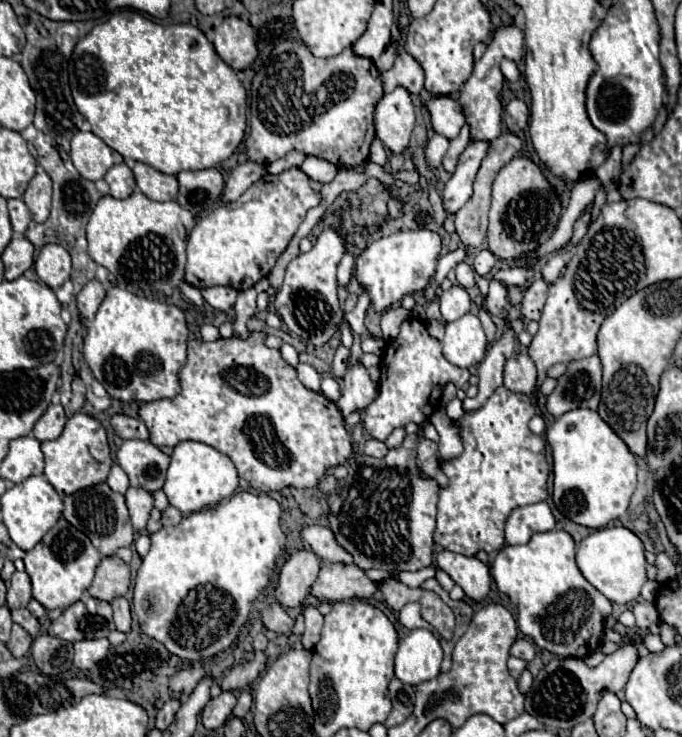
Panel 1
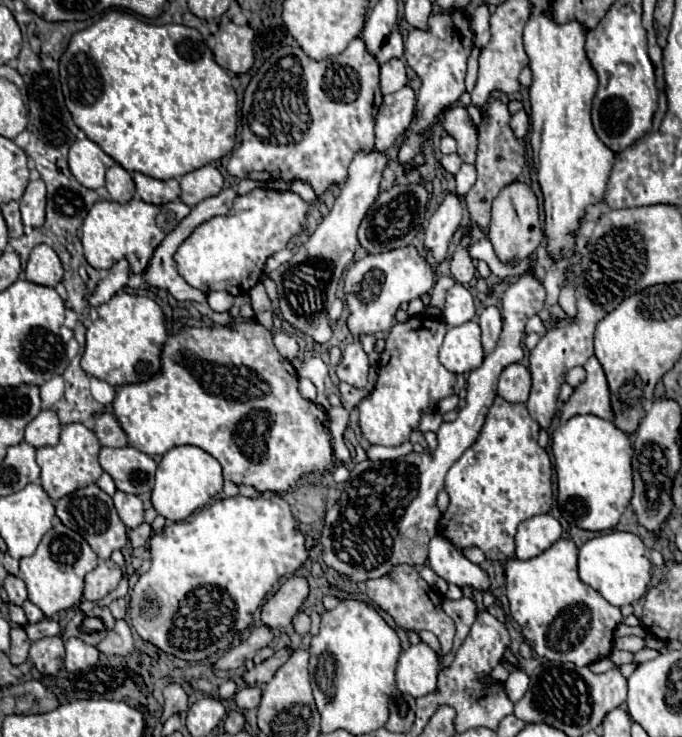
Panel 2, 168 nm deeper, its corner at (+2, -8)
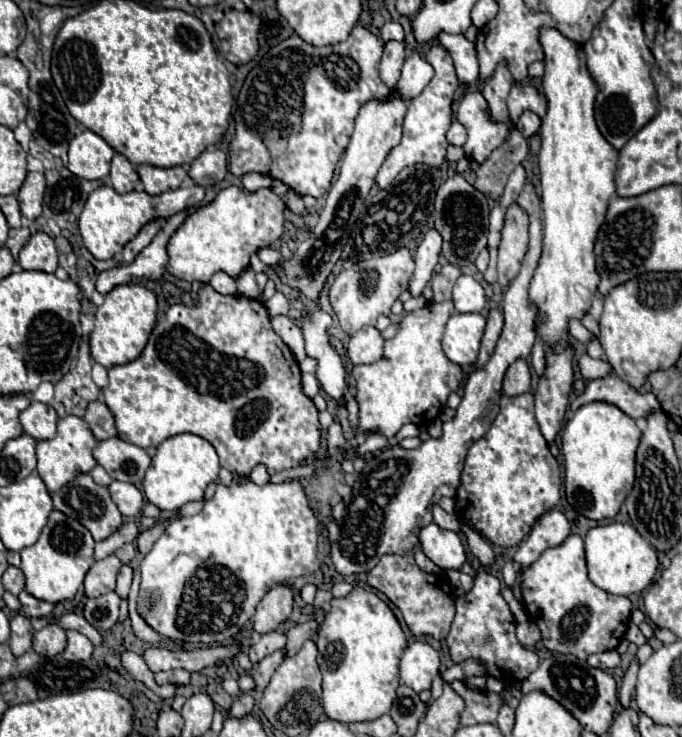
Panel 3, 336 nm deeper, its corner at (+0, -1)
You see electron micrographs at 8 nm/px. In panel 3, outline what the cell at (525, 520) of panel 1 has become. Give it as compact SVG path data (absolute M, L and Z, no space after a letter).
M552 509L544 513L532 527L530 535L526 541L520 543L514 561L518 561L522 567L530 565L532 561L538 559L538 555L548 549L560 545L566 537L570 535L570 523L564 517L564 513Z

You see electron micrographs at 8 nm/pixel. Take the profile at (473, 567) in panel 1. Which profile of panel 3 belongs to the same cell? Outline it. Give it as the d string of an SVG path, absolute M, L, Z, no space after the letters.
M436 523L420 531L420 547L442 569L460 569L466 563L464 543L458 533L440 529Z

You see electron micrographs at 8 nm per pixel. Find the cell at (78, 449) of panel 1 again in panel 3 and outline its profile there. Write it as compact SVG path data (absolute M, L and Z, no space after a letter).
M68 415L64 419L58 421L58 435L54 439L48 441L40 441L36 445L36 455L38 455L38 475L42 477L44 485L48 487L48 491L58 491L60 487L64 487L66 483L70 483L76 475L82 473L90 473L96 467L96 459L92 455L94 447L96 447L96 439L88 427L88 423L82 417L74 417Z

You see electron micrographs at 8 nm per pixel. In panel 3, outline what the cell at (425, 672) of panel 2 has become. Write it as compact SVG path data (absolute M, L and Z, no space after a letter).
M422 641L408 645L400 659L400 679L416 693L430 689L432 679L438 675L440 657L438 651Z

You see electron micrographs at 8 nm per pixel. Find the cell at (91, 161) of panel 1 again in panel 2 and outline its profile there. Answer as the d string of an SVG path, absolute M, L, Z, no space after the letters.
M88 138L78 140L70 146L70 154L68 154L70 172L86 188L96 190L104 186L104 174L114 164L116 160L110 158L96 142Z

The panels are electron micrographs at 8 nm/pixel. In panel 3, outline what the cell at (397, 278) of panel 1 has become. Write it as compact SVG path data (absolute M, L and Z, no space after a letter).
M406 247L380 259L358 261L350 269L342 271L330 289L330 301L338 315L340 327L348 335L354 335L360 327L374 325L380 315L390 315L392 303L400 297L402 291L408 291L412 271L414 271L414 259L410 249Z

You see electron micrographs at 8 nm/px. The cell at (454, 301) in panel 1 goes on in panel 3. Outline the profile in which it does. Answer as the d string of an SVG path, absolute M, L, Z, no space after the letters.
M460 275L456 285L454 285L454 295L452 295L454 307L460 313L478 313L486 305L486 295L482 285L470 277L470 275Z

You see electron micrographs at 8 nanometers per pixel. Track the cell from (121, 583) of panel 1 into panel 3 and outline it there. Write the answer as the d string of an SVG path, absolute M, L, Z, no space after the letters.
M110 555L102 561L96 561L84 579L84 587L86 587L86 595L88 597L100 597L108 591L114 589L116 585L116 575L122 567L122 561L116 555Z

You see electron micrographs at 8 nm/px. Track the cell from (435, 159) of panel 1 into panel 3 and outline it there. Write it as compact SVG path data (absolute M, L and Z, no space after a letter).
M454 121L452 123L452 127L448 129L448 143L450 145L456 145L456 147L462 147L464 143L466 143L466 129L458 123L458 121Z

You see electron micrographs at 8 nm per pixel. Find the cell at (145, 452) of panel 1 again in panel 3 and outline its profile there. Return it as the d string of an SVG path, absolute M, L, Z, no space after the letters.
M118 437L100 441L94 449L94 457L112 479L126 481L136 487L142 487L144 475L150 467L150 457L142 447Z

